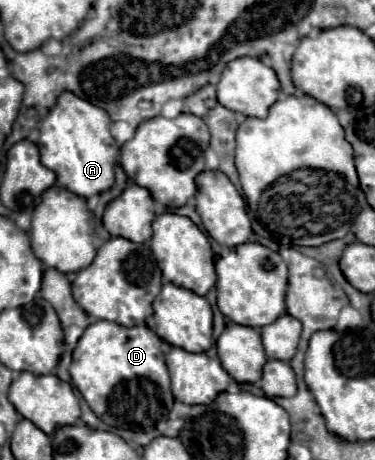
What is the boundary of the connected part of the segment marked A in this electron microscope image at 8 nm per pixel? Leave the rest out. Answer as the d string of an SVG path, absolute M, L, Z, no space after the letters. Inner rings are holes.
M65 91L59 95L55 107L41 121L39 151L41 163L57 175L59 185L77 193L79 197L93 197L111 189L115 183L115 161L119 155L119 145L109 133L111 119L107 111L91 105L89 101Z

